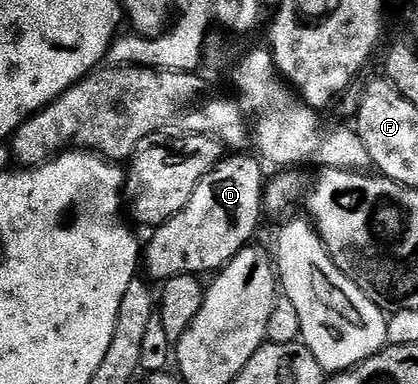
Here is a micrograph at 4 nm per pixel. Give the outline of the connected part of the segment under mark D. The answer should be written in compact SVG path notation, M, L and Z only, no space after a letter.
M230 153L219 161L213 171L208 172L204 181L196 185L196 193L168 221L153 228L150 244L144 247L144 271L151 280L165 281L177 275L205 276L205 271L214 273L223 265L231 263L251 242L250 239L258 231L258 222L264 216L264 178L262 179L263 164L250 153Z

